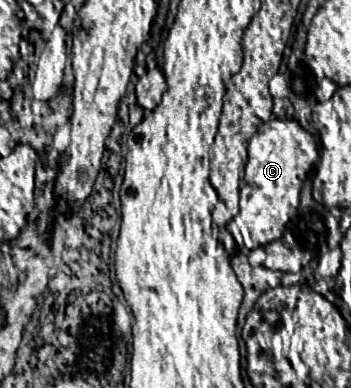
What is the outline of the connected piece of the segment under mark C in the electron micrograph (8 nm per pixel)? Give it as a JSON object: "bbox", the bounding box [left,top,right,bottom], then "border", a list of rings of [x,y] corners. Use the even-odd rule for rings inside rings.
{"bbox":[239,119,319,247],"border":[[[271,119],[263,123],[251,137],[249,161],[245,165],[245,177],[241,183],[239,215],[243,215],[255,247],[265,247],[267,243],[281,239],[285,225],[299,205],[299,193],[307,171],[315,165],[317,159],[319,151],[313,137],[295,119]]]}

